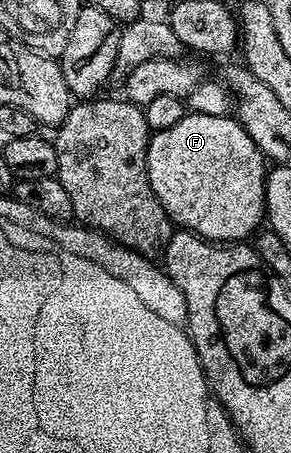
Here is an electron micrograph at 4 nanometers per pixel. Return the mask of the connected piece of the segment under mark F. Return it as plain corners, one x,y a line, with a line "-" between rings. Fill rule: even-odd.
189,112
175,126
152,133
147,146
147,178
155,198
178,229
193,232
210,242
245,242
262,227
265,214
267,160
232,115
212,116

